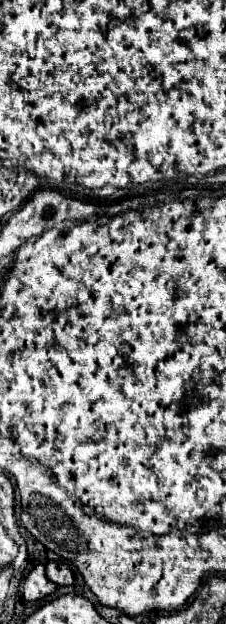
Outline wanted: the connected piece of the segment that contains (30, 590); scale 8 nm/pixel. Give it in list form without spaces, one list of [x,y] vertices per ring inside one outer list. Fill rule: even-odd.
[[[38,564],[32,568],[28,578],[24,580],[24,600],[26,602],[38,602],[52,592],[56,592],[58,586],[46,578],[46,566]]]

